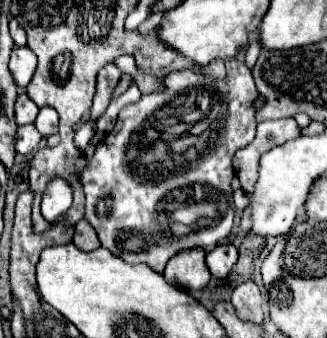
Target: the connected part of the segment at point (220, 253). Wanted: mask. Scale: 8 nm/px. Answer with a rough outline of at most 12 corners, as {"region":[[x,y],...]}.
{"region":[[218,244],[206,254],[216,278],[226,278],[238,262],[238,248]]}

